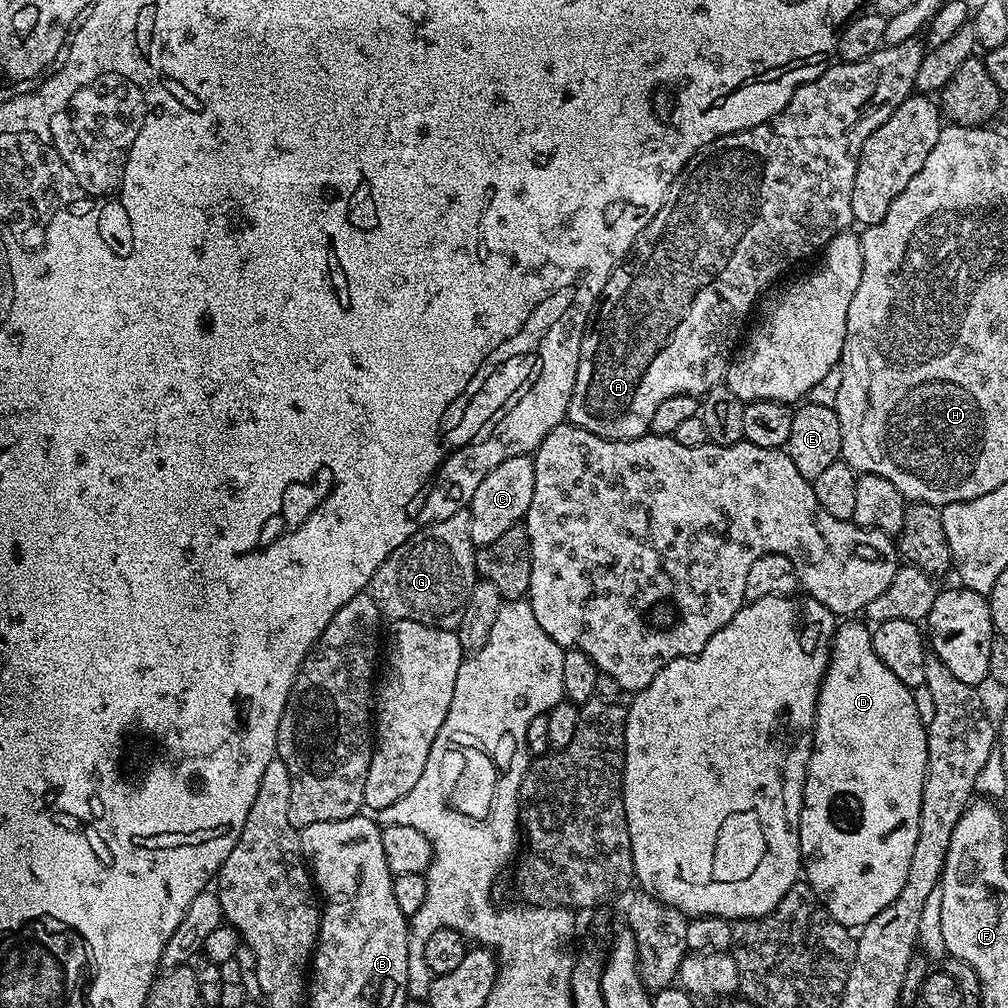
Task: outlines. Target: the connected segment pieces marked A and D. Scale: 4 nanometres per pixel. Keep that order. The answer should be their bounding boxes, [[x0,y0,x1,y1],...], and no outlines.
[[567,38,925,440],[800,622,928,930]]

